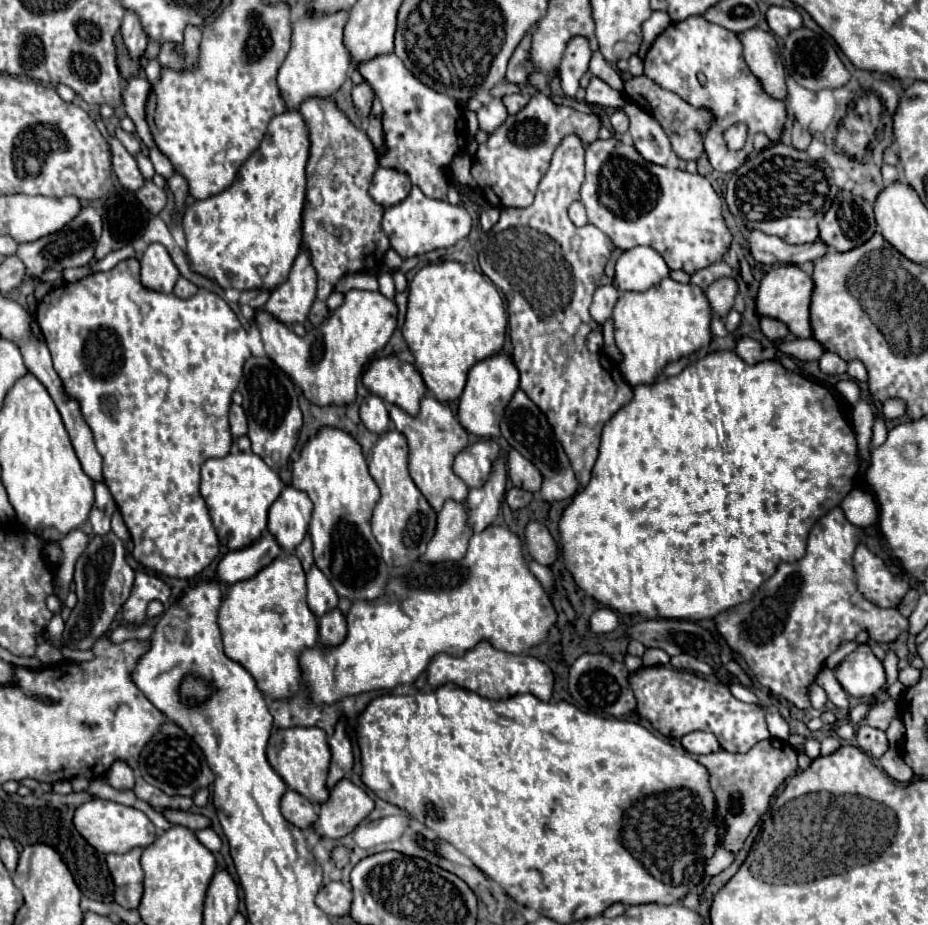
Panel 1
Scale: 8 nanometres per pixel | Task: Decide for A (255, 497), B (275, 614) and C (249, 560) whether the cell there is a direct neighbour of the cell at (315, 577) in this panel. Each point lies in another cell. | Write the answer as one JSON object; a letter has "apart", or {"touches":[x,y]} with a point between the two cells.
{"A":"apart","B":{"touches":[306,598]},"C":"apart"}

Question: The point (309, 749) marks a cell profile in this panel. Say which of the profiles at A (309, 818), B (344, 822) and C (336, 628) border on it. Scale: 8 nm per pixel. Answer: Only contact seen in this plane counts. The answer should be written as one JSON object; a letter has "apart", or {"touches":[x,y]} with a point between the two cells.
{"A":{"touches":[303,796]},"B":{"touches":[328,798]},"C":"apart"}

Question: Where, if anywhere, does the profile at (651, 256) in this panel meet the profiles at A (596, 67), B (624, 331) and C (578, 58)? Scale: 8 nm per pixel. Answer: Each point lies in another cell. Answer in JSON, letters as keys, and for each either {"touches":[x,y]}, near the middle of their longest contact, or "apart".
{"A":"apart","B":{"touches":[646,289]},"C":"apart"}

